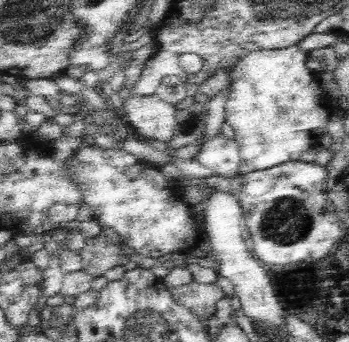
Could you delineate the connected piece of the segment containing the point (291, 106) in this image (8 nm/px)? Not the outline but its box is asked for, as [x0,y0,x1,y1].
[225,45,333,175]

